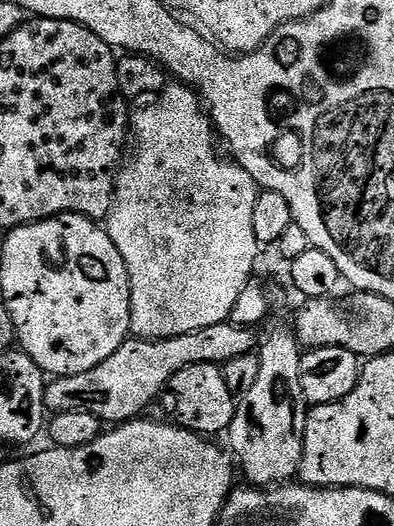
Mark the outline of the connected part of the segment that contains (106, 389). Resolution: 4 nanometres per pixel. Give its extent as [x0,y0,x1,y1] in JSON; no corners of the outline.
[45,322,257,426]

